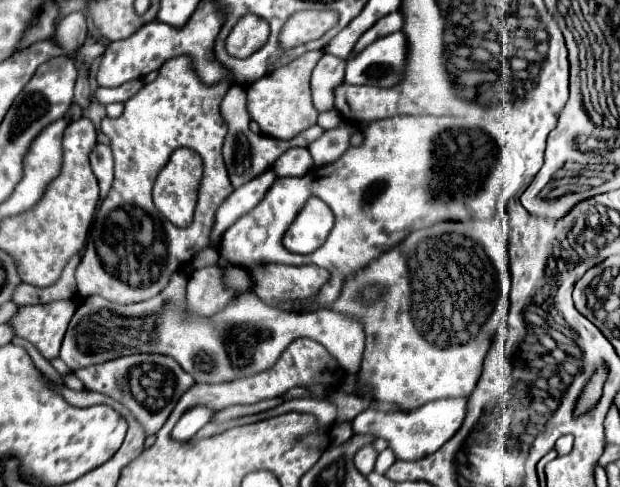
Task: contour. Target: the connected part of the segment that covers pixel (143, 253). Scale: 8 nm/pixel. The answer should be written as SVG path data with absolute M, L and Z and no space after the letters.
M175 57L159 69L159 77L153 83L143 85L143 89L125 103L121 117L103 119L101 131L111 139L111 149L115 157L115 179L109 195L97 207L95 213L97 221L91 227L81 263L75 271L77 289L81 297L99 295L113 303L139 303L151 299L153 295L163 291L173 271L177 271L181 265L187 263L187 259L193 259L197 251L209 245L209 235L215 223L215 211L223 203L223 199L233 191L226 165L221 157L221 143L224 143L227 127L219 113L219 105L227 89L229 89L227 83L207 87L193 73L189 59Z

